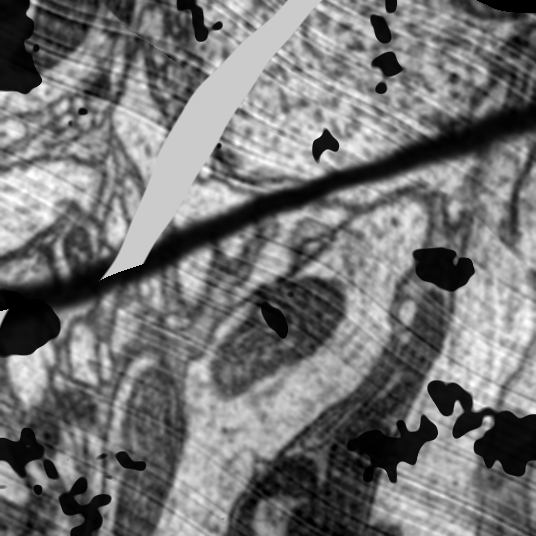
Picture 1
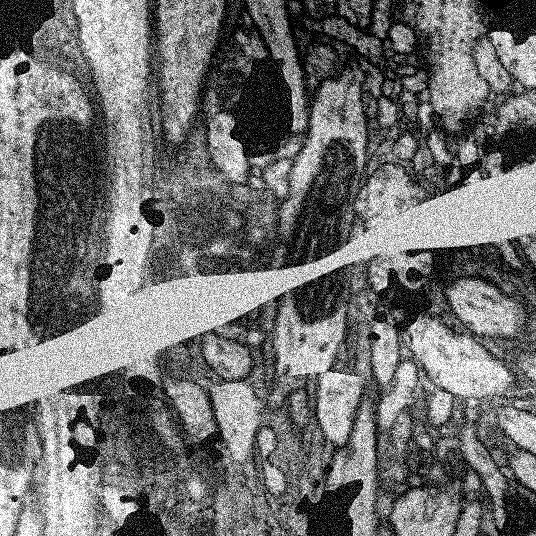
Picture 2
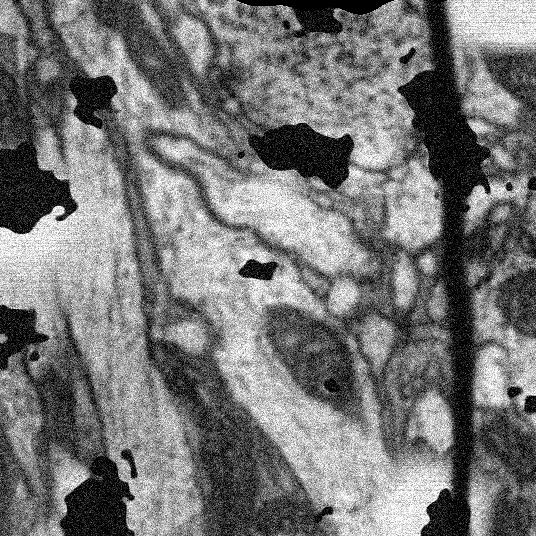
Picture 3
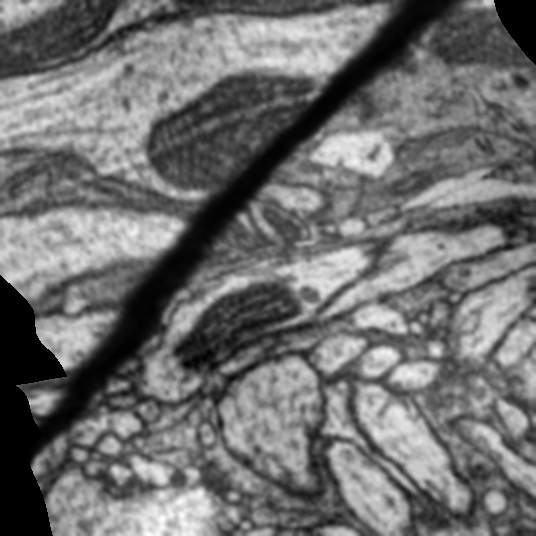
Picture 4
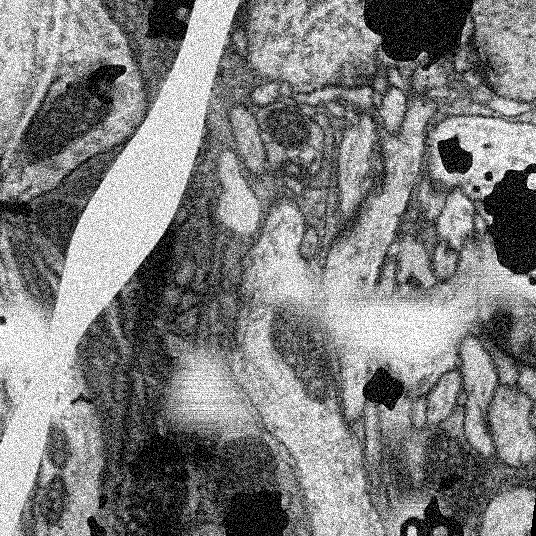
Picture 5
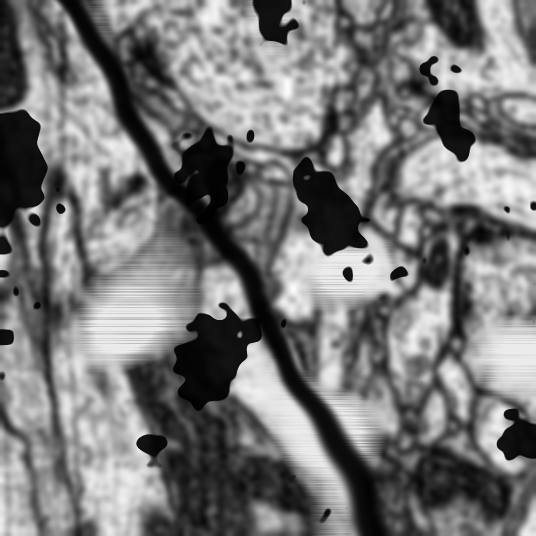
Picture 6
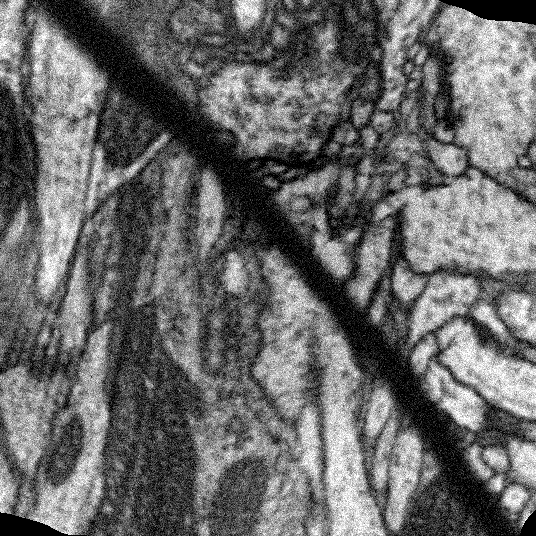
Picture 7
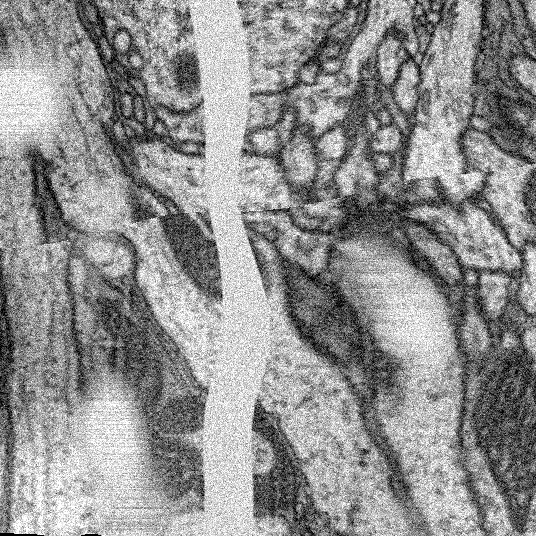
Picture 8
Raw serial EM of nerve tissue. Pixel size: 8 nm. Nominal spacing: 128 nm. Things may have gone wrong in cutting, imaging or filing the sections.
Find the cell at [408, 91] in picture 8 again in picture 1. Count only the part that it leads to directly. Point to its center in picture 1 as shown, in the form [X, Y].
[115, 227]

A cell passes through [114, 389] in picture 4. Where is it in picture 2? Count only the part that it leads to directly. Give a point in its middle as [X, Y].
[323, 60]

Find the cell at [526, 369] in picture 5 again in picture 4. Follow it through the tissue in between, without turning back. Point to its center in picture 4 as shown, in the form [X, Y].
[515, 419]

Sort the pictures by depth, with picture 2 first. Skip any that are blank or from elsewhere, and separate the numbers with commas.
2, 4, 7, 5, 6, 1, 3, 8

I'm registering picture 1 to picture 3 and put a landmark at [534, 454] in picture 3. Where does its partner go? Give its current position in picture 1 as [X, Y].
[16, 400]

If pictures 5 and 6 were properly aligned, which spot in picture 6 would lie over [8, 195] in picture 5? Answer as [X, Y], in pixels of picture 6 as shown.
[86, 286]

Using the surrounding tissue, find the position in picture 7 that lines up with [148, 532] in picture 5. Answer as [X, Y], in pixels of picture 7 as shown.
[142, 534]

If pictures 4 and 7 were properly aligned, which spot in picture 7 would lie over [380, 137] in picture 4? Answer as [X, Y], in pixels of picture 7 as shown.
[223, 314]

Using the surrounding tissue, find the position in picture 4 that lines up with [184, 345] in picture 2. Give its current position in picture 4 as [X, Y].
[292, 175]

